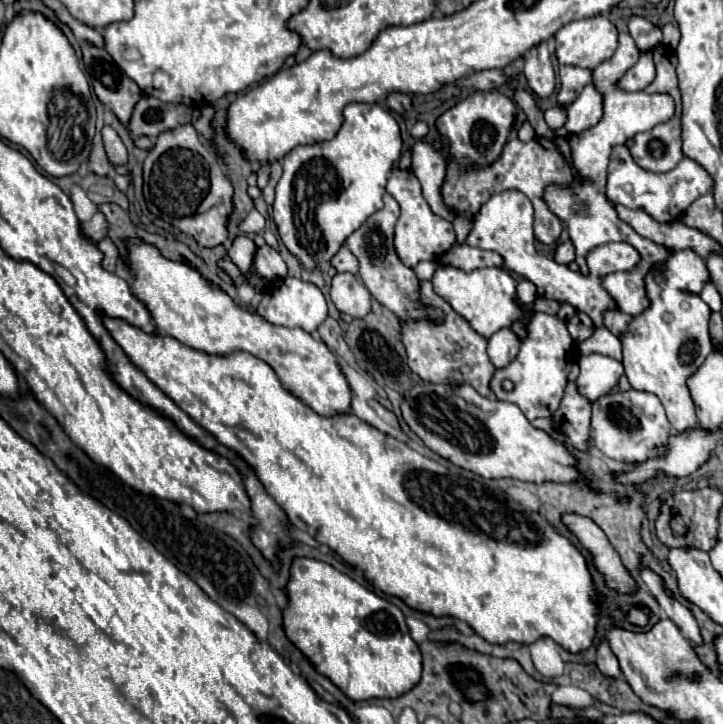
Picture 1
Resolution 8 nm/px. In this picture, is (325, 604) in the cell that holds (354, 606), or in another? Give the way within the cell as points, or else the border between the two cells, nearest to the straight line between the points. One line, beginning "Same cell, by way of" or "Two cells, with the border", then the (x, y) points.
Same cell, by way of (339, 609)

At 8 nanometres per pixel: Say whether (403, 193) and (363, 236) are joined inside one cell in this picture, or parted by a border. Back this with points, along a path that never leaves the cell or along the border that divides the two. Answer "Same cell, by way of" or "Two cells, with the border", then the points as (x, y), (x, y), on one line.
Two cells, with the border (387, 192), (396, 199), (401, 209), (395, 226), (394, 237), (394, 245), (396, 246), (398, 257), (408, 267), (414, 268)

